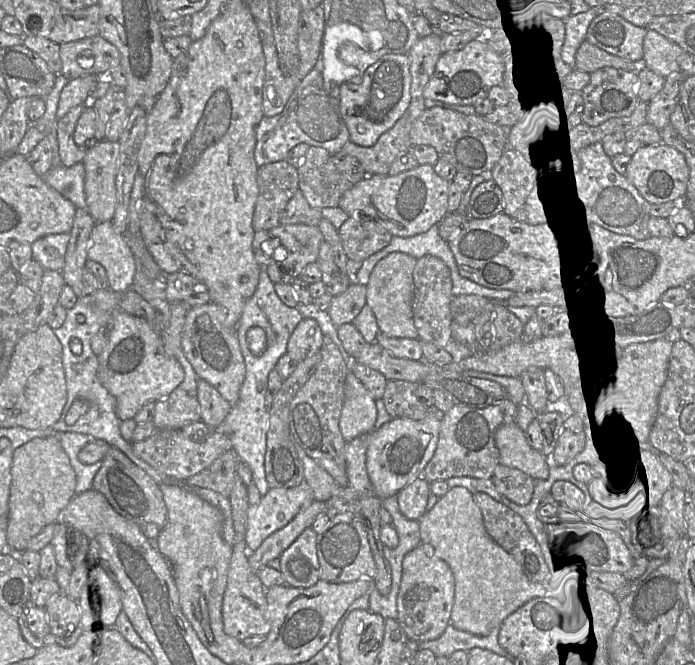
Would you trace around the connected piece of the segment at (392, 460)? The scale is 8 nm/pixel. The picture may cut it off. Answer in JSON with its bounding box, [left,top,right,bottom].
[366,409,444,500]

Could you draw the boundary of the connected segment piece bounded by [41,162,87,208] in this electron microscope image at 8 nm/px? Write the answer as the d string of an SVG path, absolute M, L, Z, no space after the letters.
M82 162L72 166L62 164L50 168L41 176L44 181L71 200L77 208L87 208L85 194L85 167Z

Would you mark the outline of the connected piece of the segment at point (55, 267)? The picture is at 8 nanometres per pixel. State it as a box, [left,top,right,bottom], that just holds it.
[31,233,70,271]

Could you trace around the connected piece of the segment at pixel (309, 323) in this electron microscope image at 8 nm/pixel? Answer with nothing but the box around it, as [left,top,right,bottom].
[287,318,324,362]

